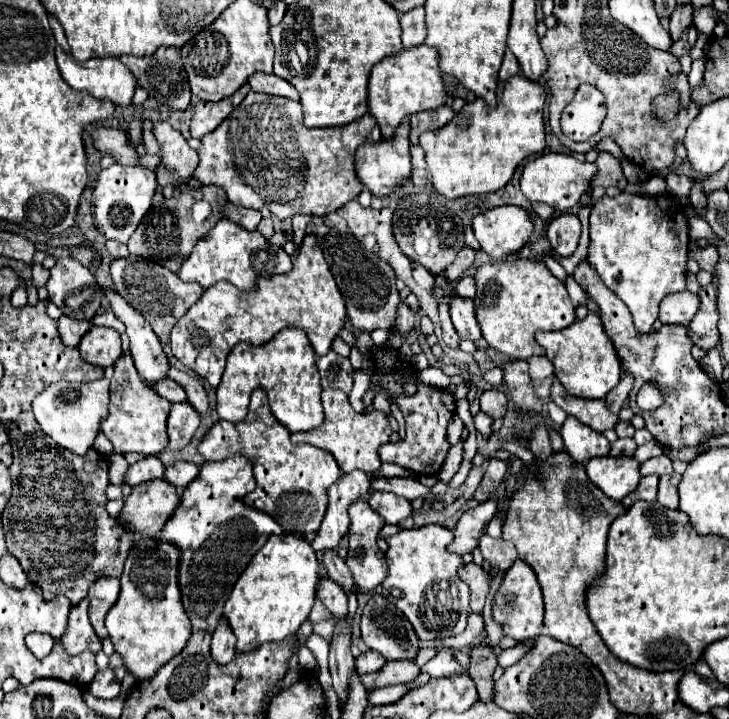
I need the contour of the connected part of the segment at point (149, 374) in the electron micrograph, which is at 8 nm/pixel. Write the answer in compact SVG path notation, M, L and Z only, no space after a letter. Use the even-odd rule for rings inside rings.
M104 290L104 294L112 304L112 312L126 324L130 338L130 354L134 358L140 376L148 384L164 380L170 368L170 360L164 354L160 340L150 328L150 324L146 324L146 320L138 312L134 312L134 308L130 308L120 294L110 290Z

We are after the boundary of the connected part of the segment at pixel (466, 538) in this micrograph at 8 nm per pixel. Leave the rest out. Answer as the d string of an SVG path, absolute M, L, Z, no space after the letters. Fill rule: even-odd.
M494 498L478 504L476 508L466 510L454 528L454 540L448 546L450 552L456 552L456 554L472 552L478 546L478 540L486 532L486 526L494 518L494 514L496 514Z

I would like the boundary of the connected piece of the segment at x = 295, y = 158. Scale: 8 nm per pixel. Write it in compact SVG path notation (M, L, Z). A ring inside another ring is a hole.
M248 92L248 96L232 110L232 114L210 134L202 138L198 148L200 164L194 172L202 184L216 184L226 190L228 200L244 208L268 208L276 218L286 220L294 214L314 214L326 216L336 212L342 204L354 200L362 192L362 182L356 176L354 156L356 148L364 144L376 126L374 116L364 114L360 120L336 126L336 128L306 128L302 124L300 102L286 98L272 98L260 92Z

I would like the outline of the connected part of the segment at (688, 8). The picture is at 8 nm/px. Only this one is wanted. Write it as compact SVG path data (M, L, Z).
M678 4L670 16L670 34L674 36L674 40L678 40L686 28L692 24L692 4Z

